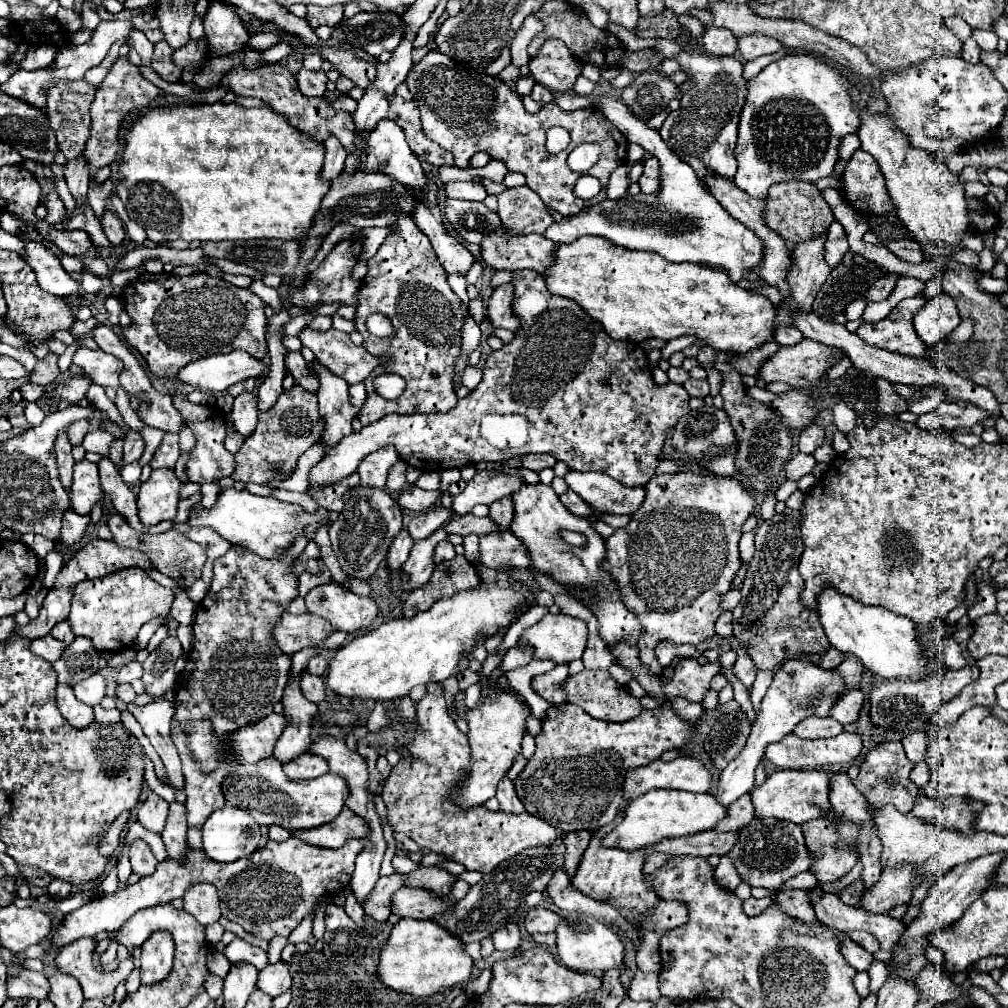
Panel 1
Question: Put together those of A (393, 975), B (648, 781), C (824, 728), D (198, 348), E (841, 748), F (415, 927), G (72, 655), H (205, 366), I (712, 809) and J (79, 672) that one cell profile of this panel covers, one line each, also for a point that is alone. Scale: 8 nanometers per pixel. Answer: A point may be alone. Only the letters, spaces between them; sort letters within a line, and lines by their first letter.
A F
B
C
D
E
G J
H
I

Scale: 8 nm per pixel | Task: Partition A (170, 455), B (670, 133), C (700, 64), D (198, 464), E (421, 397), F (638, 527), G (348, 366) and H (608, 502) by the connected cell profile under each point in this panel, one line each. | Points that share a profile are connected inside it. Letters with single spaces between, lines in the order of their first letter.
A
B C
D
E
F
G
H

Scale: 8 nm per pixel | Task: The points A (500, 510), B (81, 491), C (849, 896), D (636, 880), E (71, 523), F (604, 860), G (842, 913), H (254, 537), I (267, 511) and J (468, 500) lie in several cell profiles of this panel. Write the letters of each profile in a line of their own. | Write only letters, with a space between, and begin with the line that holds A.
A
B
C
D F
E
G
H I
J

